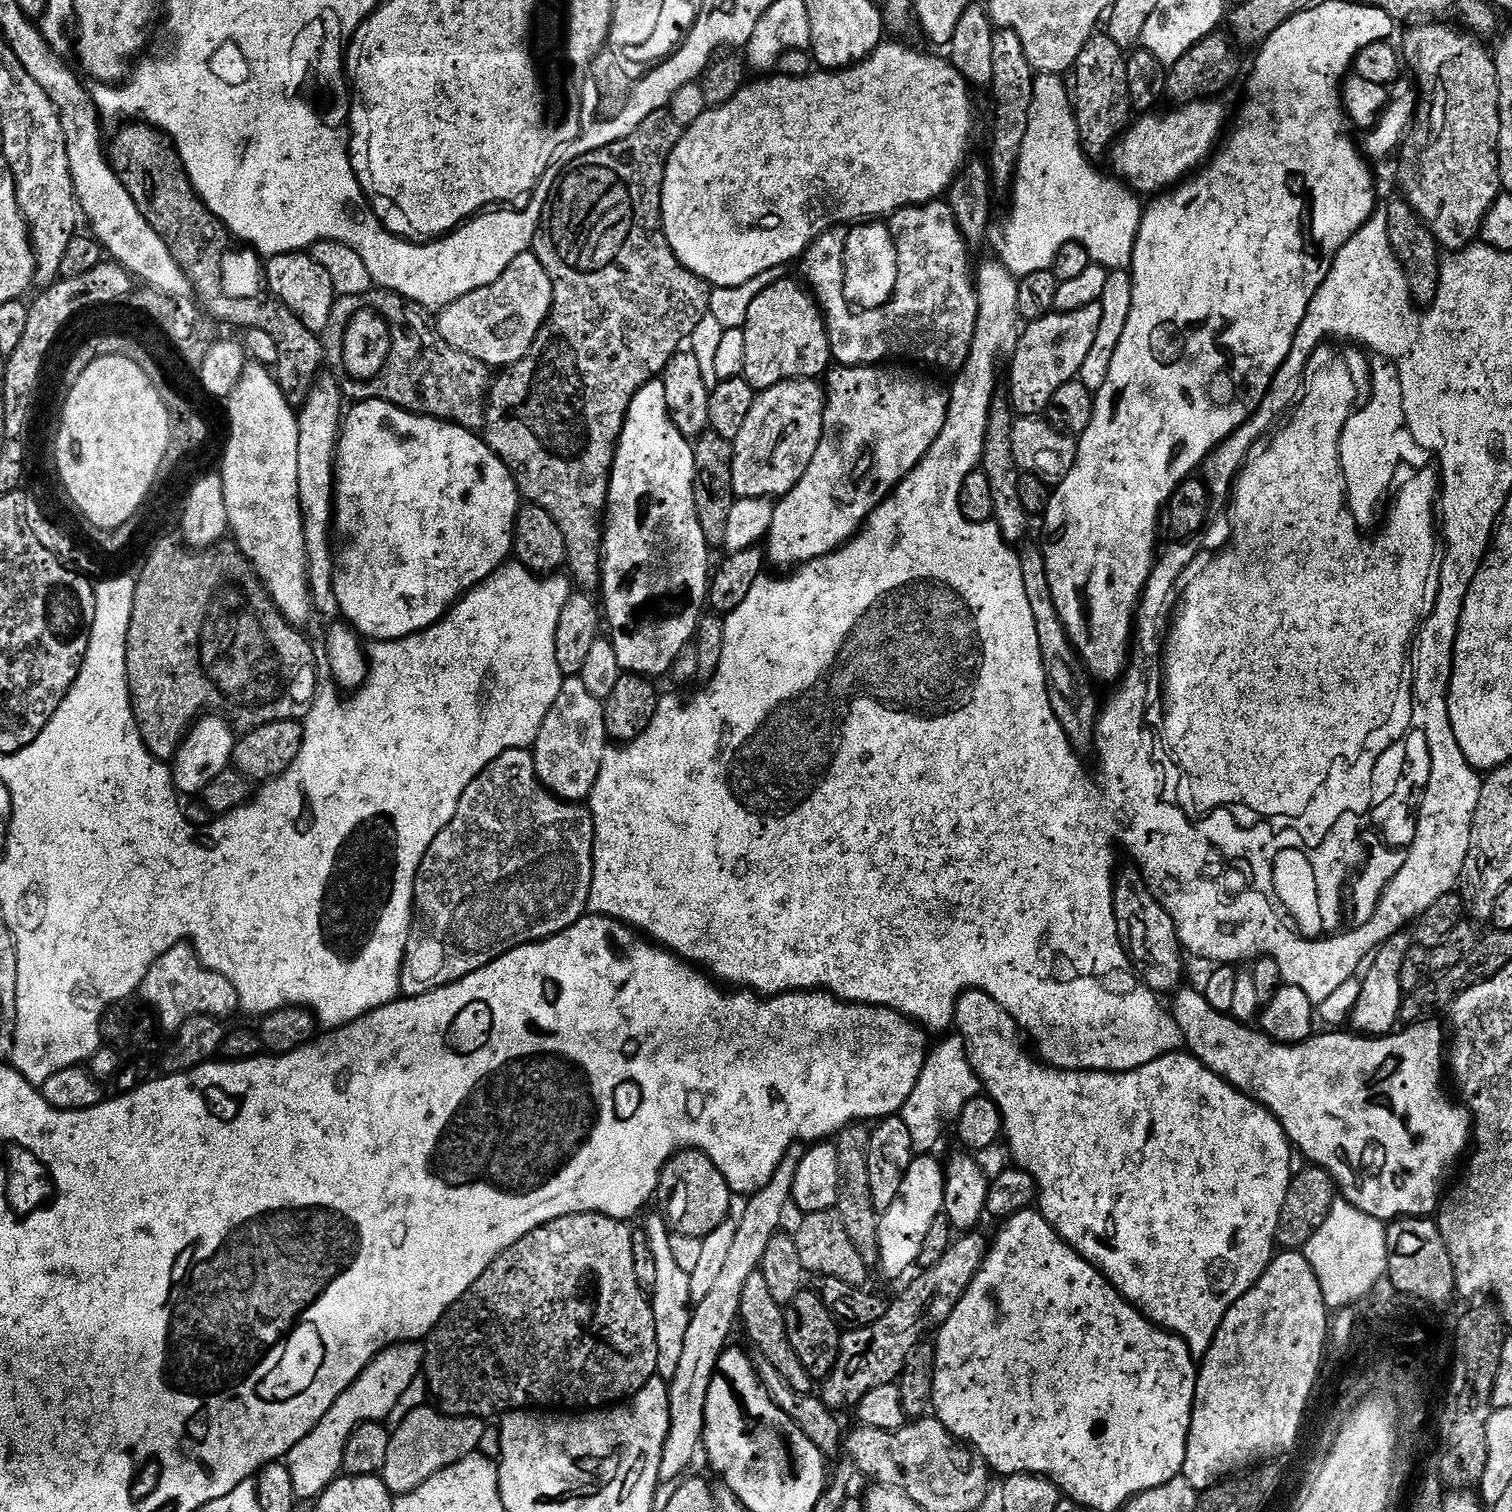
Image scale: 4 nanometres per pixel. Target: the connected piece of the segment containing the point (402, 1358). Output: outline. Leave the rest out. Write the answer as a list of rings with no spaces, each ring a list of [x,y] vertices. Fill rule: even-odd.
[[[405,1342],[385,1348],[368,1363],[364,1373],[336,1399],[334,1406],[330,1406],[314,1431],[290,1449],[286,1463],[290,1478],[294,1481],[294,1490],[301,1501],[315,1501],[337,1483],[344,1466],[344,1451],[348,1439],[362,1424],[387,1421],[398,1406],[398,1400],[406,1394],[406,1388],[414,1382],[416,1376],[421,1375],[425,1364],[426,1348],[423,1343]]]

